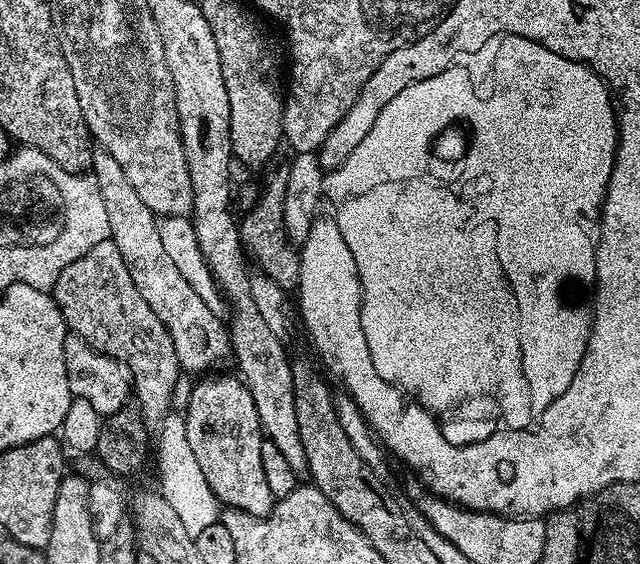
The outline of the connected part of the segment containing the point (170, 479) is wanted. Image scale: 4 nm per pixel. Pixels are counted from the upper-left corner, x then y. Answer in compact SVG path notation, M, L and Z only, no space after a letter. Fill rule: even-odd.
M171 412L163 422L163 435L158 435L159 466L163 469L163 486L161 493L169 504L173 504L177 516L192 532L209 528L209 524L220 521L221 503L215 493L209 488L209 480L205 480L205 472L201 472L201 464L197 464L197 455L189 444L187 419L182 413Z

